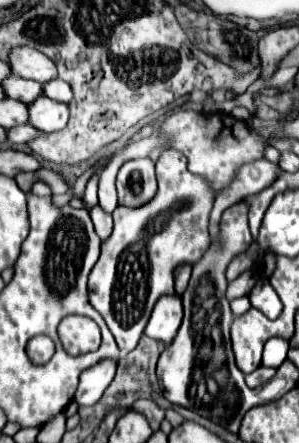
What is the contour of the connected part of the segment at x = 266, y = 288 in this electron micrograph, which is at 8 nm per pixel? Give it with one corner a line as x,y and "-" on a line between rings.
262,278
258,280
248,297
251,306
258,308
260,312
264,312
270,320
275,320
280,316
280,312
282,312
282,302
280,302
278,294
274,292
268,279

